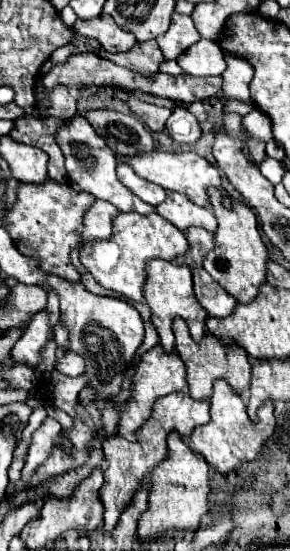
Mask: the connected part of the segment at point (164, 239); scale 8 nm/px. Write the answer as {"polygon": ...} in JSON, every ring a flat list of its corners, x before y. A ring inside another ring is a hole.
{"polygon":[[134,211,118,213,114,217,112,227,114,233,110,239,92,241,80,249,80,263,104,289,116,291,126,299,142,301,142,285,146,281,146,261,154,257,172,261,178,255,186,253,188,241,184,233,178,231,178,227,166,223,166,219,162,219,156,211,150,215,134,215]]}

